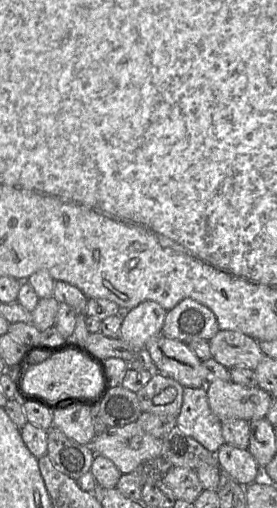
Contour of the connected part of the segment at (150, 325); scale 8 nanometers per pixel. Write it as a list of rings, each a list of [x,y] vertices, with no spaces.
[[[144,301],[132,309],[119,307],[118,315],[122,317],[119,338],[143,352],[151,338],[162,334],[166,313],[155,301]]]

